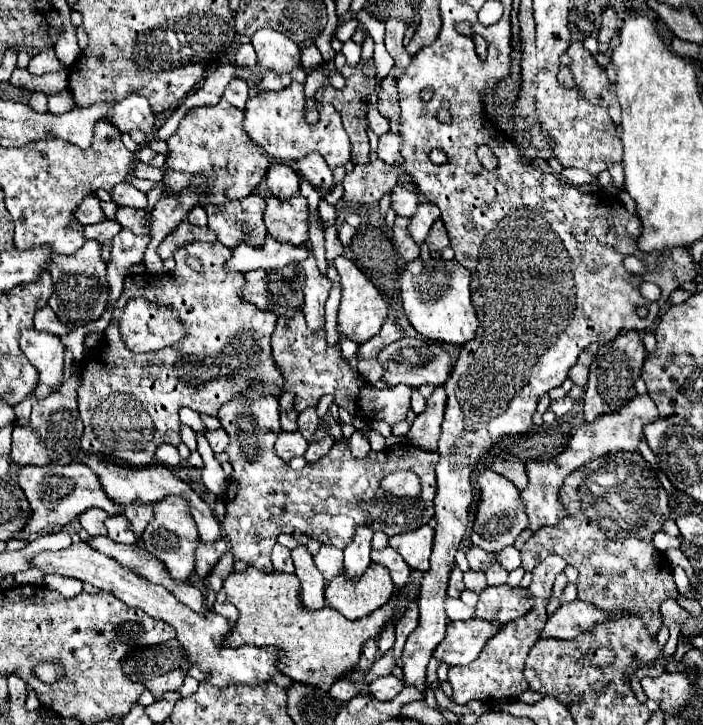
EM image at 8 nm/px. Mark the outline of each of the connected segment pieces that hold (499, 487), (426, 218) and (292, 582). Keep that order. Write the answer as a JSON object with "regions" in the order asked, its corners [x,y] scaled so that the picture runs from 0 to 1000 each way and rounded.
{"regions":[[[[696,647],[681,650],[679,672],[681,672],[681,694],[679,694],[679,708],[676,708],[676,719],[673,719],[670,746],[673,746],[673,752],[684,754],[693,763],[710,763],[721,752],[730,752],[733,743],[738,741],[738,735],[750,727],[750,710],[744,705],[738,677],[733,674],[730,666],[724,666],[710,652],[696,650]]],[[[596,283],[596,288],[582,305],[582,321],[593,338],[599,338],[607,330],[607,321],[622,299],[624,297],[619,297],[619,283]]],[[[351,782],[346,790],[329,790],[317,810],[323,815],[326,829],[340,840],[340,854],[326,876],[317,881],[320,892],[343,892],[343,890],[368,890],[368,892],[394,892],[400,895],[400,912],[394,923],[414,934],[417,939],[428,939],[437,945],[448,945],[465,953],[479,937],[494,931],[511,912],[514,892],[522,881],[542,873],[548,859],[562,848],[573,846],[579,837],[579,826],[562,818],[550,834],[539,837],[528,848],[516,854],[496,857],[474,837],[459,837],[451,843],[434,843],[428,837],[428,810],[422,793],[405,790],[374,790],[363,782]]]]}

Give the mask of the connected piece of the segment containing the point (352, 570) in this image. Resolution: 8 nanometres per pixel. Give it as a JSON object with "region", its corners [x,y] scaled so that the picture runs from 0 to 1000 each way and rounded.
{"region":[[[508,727],[502,746],[491,754],[491,793],[496,801],[508,801],[528,779],[528,741],[531,732],[525,727]]]}

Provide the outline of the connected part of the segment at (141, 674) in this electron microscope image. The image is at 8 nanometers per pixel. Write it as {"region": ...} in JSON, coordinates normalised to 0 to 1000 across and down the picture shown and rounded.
{"region":[[[255,884],[198,892],[172,912],[178,931],[206,945],[220,964],[229,964],[238,953],[252,953],[266,931],[269,912]]]}

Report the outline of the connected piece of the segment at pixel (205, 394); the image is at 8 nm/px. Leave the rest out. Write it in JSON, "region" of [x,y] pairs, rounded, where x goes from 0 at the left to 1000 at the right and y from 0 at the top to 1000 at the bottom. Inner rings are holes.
{"region":[[[272,335],[257,341],[249,349],[249,371],[243,377],[235,377],[232,382],[218,382],[212,377],[201,379],[181,379],[175,407],[164,418],[161,437],[155,451],[147,459],[147,468],[135,481],[124,481],[118,498],[115,498],[115,534],[112,534],[112,572],[121,583],[121,597],[115,603],[115,617],[124,625],[138,625],[155,633],[175,633],[186,641],[215,641],[220,619],[229,611],[257,611],[257,581],[255,581],[255,564],[272,561],[275,567],[309,575],[314,559],[326,556],[329,550],[346,545],[354,539],[360,528],[374,531],[374,542],[385,542],[388,548],[400,548],[405,520],[400,517],[394,501],[385,490],[385,462],[394,446],[394,437],[385,429],[371,429],[363,421],[354,421],[351,415],[343,415],[340,401],[349,390],[346,377],[326,377],[320,371],[320,360],[326,360],[326,343],[306,335]],[[277,352],[289,360],[289,377],[269,374],[263,354]],[[186,410],[206,410],[225,421],[246,423],[255,429],[257,443],[266,448],[269,462],[246,476],[235,479],[229,484],[212,484],[212,487],[186,487],[178,473],[169,465],[169,448],[166,440],[172,437],[172,421],[178,421]]]}

